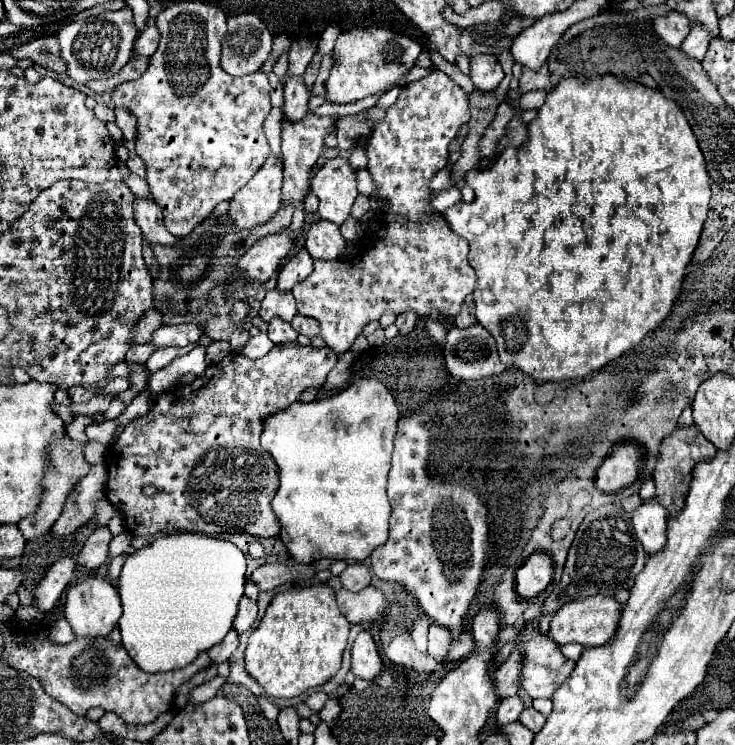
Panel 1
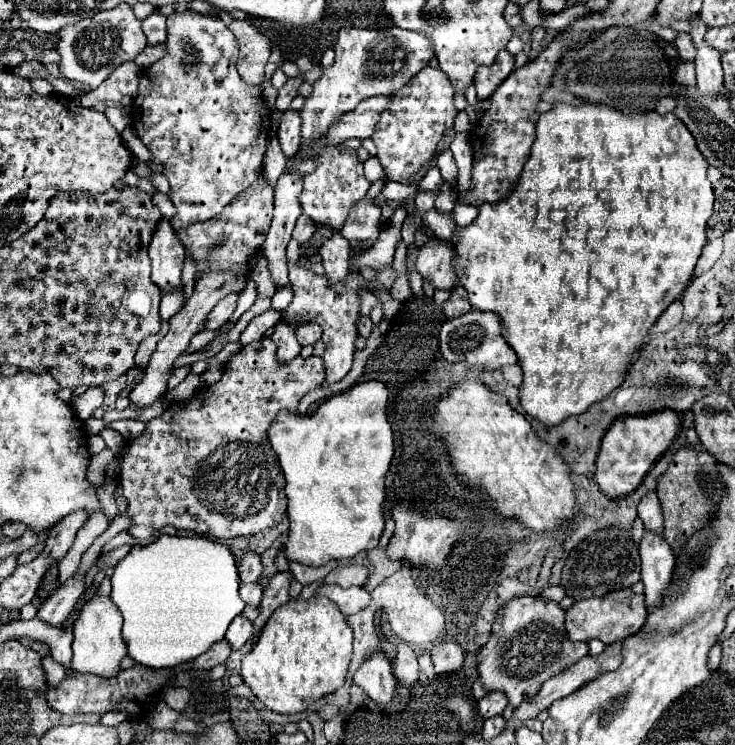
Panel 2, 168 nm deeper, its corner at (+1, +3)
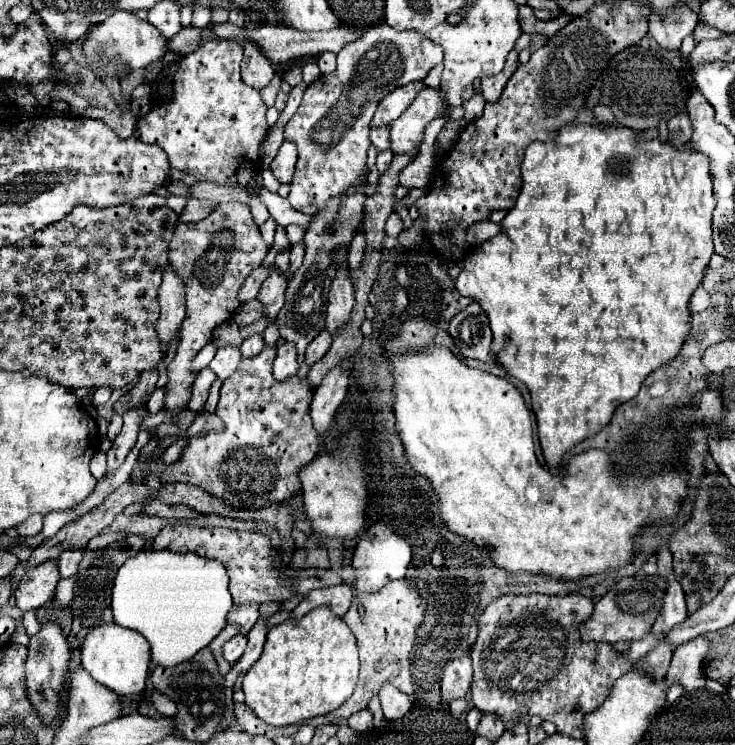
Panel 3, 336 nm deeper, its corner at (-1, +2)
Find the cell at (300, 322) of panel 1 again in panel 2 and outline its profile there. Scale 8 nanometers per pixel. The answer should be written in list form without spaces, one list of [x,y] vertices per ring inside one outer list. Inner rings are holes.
[[[300,323],[296,327],[296,337],[300,345],[314,345],[322,337],[322,329],[316,323]]]

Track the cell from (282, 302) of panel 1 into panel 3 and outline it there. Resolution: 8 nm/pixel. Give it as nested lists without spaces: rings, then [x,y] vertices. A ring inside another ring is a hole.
[[[254,334],[254,336],[250,336],[250,338],[246,338],[244,342],[242,342],[242,346],[240,346],[240,354],[242,354],[242,358],[252,358],[252,356],[256,356],[256,354],[260,354],[260,350],[264,348],[264,340],[262,340],[262,336],[258,336],[258,334]]]

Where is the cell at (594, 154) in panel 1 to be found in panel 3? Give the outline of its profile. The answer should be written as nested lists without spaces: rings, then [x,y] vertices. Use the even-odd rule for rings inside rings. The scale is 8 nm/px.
[[[576,124],[562,128],[556,140],[532,142],[526,148],[526,156],[522,162],[522,180],[524,186],[514,208],[500,222],[502,232],[478,244],[478,248],[464,258],[464,270],[456,280],[456,290],[462,296],[480,302],[480,306],[488,314],[490,328],[494,332],[492,352],[496,354],[498,364],[504,366],[504,370],[510,376],[522,380],[530,390],[532,410],[536,414],[538,436],[546,464],[560,468],[564,454],[572,450],[578,442],[594,436],[600,428],[610,424],[616,408],[632,400],[638,394],[646,376],[656,368],[668,364],[672,358],[676,358],[682,344],[686,342],[690,328],[690,310],[688,310],[690,296],[702,282],[704,272],[708,268],[708,260],[714,254],[710,222],[716,200],[712,194],[712,176],[708,158],[704,158],[704,154],[692,152],[690,146],[686,146],[686,150],[680,152],[668,142],[662,144],[658,138],[642,140],[636,132],[616,126],[596,128],[588,124]]]

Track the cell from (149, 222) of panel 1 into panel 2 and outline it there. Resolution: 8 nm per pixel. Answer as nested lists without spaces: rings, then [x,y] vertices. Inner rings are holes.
[[[164,217],[162,221],[158,221],[158,229],[154,229],[148,255],[152,261],[152,281],[160,289],[182,287],[180,281],[180,271],[184,263],[182,241],[174,237],[174,229],[170,227],[170,221]]]

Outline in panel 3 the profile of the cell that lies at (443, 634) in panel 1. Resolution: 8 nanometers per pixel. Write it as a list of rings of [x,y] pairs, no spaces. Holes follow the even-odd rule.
[[[460,656],[460,658],[452,660],[446,666],[444,676],[440,680],[444,706],[456,698],[464,698],[470,690],[470,684],[472,684],[472,662],[470,662],[470,658]]]

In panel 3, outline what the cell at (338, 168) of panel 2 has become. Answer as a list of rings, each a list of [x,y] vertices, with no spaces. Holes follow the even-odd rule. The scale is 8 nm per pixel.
[[[380,24],[370,28],[360,40],[346,44],[338,52],[338,68],[332,74],[324,74],[318,80],[314,80],[302,98],[302,104],[298,106],[296,114],[290,118],[290,122],[284,128],[284,140],[290,140],[298,148],[298,162],[294,180],[290,186],[288,202],[294,210],[314,216],[318,208],[326,204],[330,198],[344,198],[344,190],[358,186],[364,178],[362,170],[366,164],[366,150],[370,148],[370,120],[376,112],[378,102],[390,94],[394,88],[400,88],[404,84],[424,80],[426,74],[442,62],[442,50],[428,38],[424,38],[418,32],[398,32],[388,24]]]

